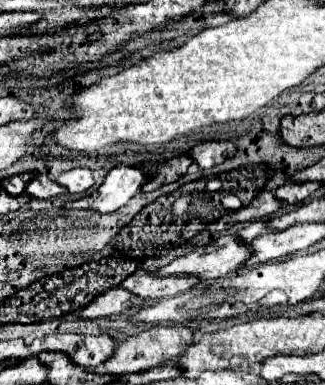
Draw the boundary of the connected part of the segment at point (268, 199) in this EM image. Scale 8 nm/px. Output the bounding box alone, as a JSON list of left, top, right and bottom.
[230,191,284,221]

